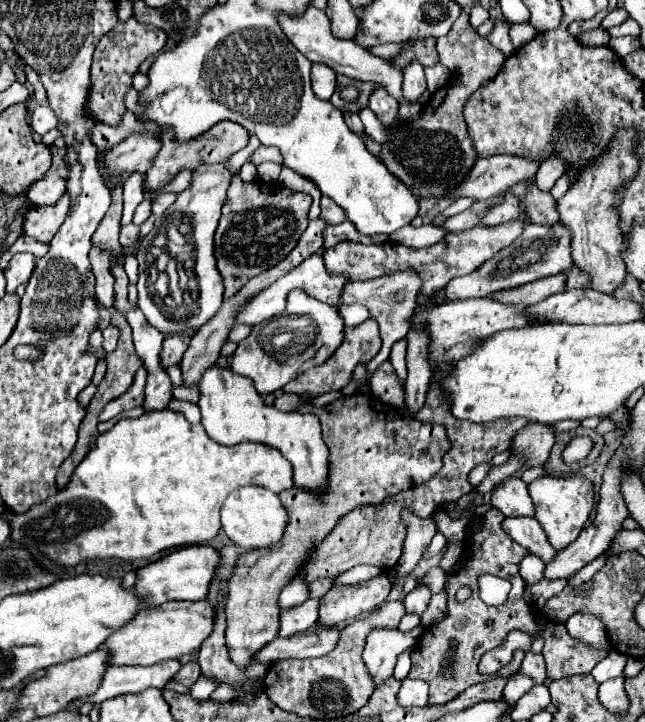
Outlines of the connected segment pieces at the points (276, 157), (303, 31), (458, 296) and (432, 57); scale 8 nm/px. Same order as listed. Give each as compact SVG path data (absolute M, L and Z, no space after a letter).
M260 146L252 156L250 156L250 162L254 166L262 164L262 162L282 162L282 156L278 152L278 148L270 148L270 146Z
M308 8L302 16L294 18L294 16L286 16L280 14L280 26L284 30L284 34L290 38L290 42L310 60L310 62L320 62L330 66L336 74L344 74L350 78L358 78L358 80L368 80L368 82L378 82L382 84L390 96L394 96L396 100L402 102L402 72L398 68L394 68L388 60L376 58L372 56L368 50L364 50L362 46L354 44L352 40L338 40L332 32L330 32L330 20L326 16L324 10L318 8Z
M558 220L558 224L552 226L540 226L540 224L526 224L524 232L510 244L508 248L500 250L492 260L484 262L478 270L472 274L466 274L462 278L454 278L446 286L448 300L466 300L466 298L482 298L498 290L516 288L518 284L528 284L546 276L562 274L572 266L572 248L570 248L570 228Z
M408 40L402 52L394 58L390 58L392 64L398 64L398 68L406 68L406 64L418 62L424 68L438 64L438 50L436 40Z

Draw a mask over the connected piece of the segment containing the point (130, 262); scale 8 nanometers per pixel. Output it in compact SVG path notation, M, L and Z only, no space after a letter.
M128 256L128 258L126 258L124 270L126 270L126 274L128 274L130 284L136 284L136 282L138 282L138 262L136 262L134 256Z

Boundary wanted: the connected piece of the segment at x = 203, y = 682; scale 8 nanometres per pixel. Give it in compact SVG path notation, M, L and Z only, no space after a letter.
M200 676L198 678L198 684L194 684L192 688L190 688L190 694L196 698L196 700L206 700L206 698L210 698L210 694L218 688L220 684L218 684L218 680L210 680L208 676Z

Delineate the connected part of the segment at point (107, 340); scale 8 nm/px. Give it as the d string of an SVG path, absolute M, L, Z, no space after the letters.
M108 326L104 332L104 350L110 354L110 352L114 352L116 350L116 342L118 342L118 336L120 336L120 332L118 332L118 328L116 326Z

